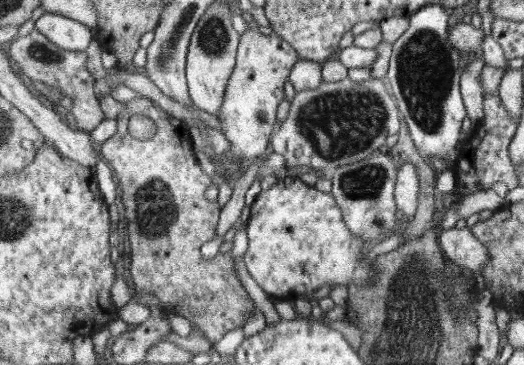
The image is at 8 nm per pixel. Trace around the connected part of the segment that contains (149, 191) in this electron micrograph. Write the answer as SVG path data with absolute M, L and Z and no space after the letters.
M142 96L122 103L125 109L117 115L118 130L102 144L101 153L101 156L113 167L122 189L121 200L125 206L131 247L132 285L143 292L156 295L167 311L183 316L207 337L209 342L216 343L230 331L244 327L250 310L255 306L255 301L239 279L231 252L226 255L218 254L212 259L204 259L200 253L204 243L218 237L216 227L220 219L220 208L218 203L210 202L204 197L206 189L213 184L213 179L202 171L196 159L190 140L190 127L184 121L178 121L161 110L160 119L156 122L157 132L152 139L140 140L128 133L130 117L136 113L146 113L146 109L150 107L148 101L150 101L148 97Z

